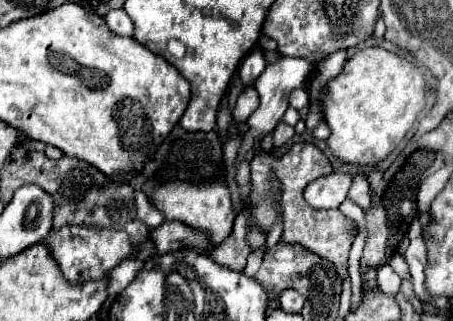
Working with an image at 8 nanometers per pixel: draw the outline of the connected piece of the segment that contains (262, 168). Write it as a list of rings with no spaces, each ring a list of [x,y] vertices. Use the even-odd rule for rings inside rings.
[[[297,143],[279,159],[269,155],[267,151],[259,151],[251,159],[249,165],[251,165],[251,175],[249,175],[251,177],[251,193],[249,193],[247,209],[241,211],[235,217],[231,237],[227,239],[227,243],[223,243],[223,247],[217,247],[211,257],[217,263],[223,263],[225,267],[241,271],[245,267],[245,261],[247,261],[249,253],[251,253],[251,245],[247,241],[247,237],[251,233],[251,227],[255,227],[255,223],[257,223],[259,229],[267,231],[267,219],[279,219],[279,215],[281,215],[281,221],[283,221],[281,241],[291,243],[291,245],[301,245],[307,251],[311,251],[313,255],[329,259],[331,263],[335,263],[335,269],[337,269],[341,281],[345,281],[349,277],[347,275],[349,249],[351,249],[355,237],[359,235],[359,225],[353,219],[345,217],[339,209],[315,211],[303,199],[303,189],[305,189],[307,183],[315,181],[317,177],[329,175],[333,171],[333,167],[331,167],[329,159],[325,157],[325,153],[313,143]],[[273,181],[281,183],[281,201],[271,191]]]

